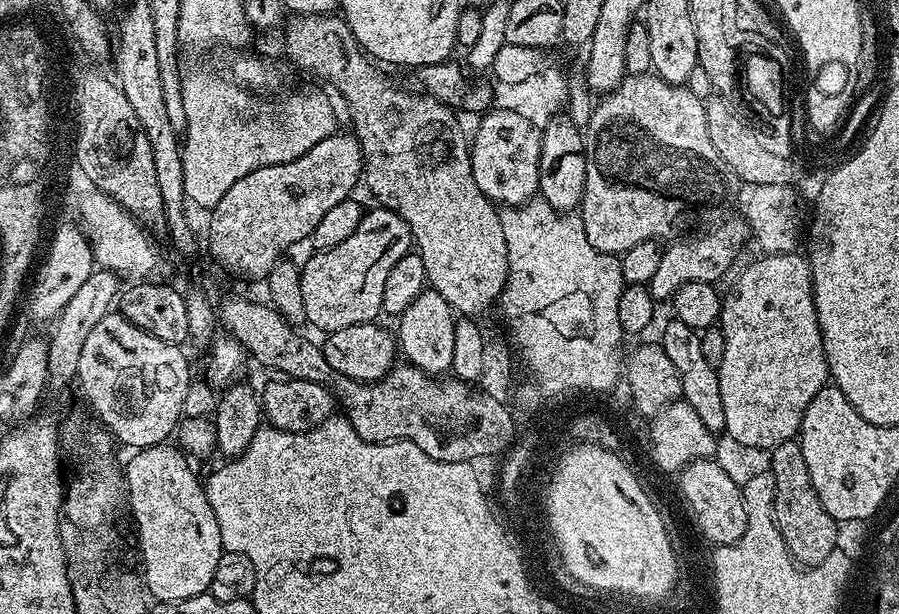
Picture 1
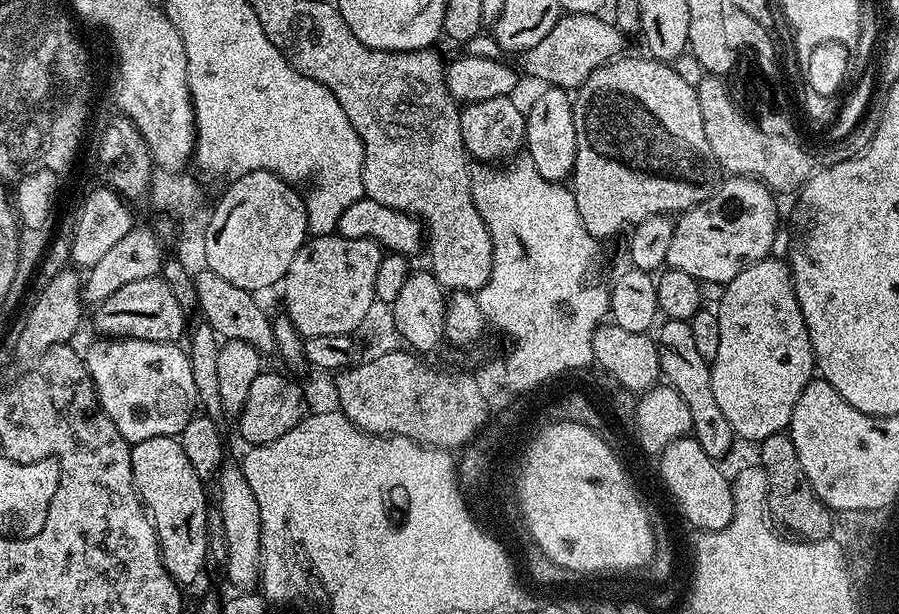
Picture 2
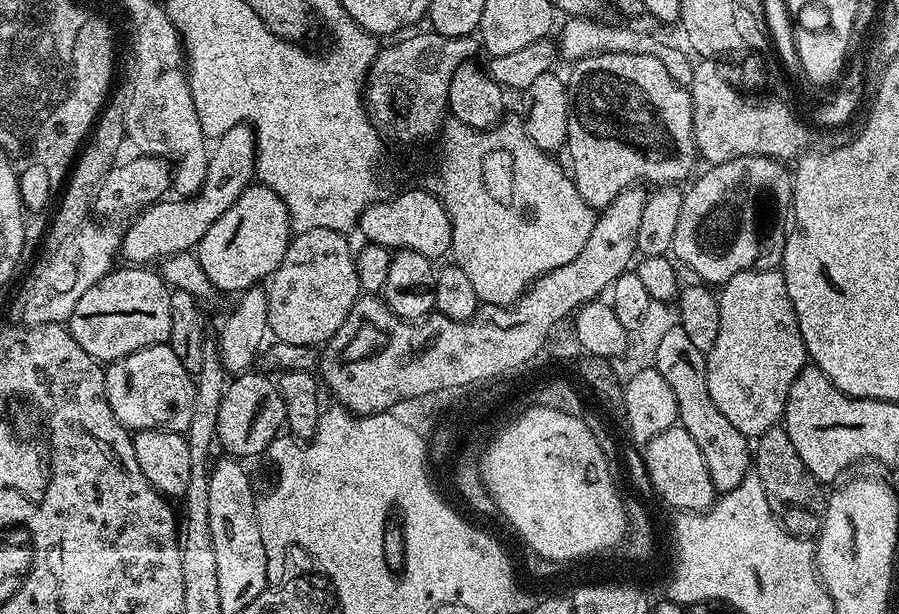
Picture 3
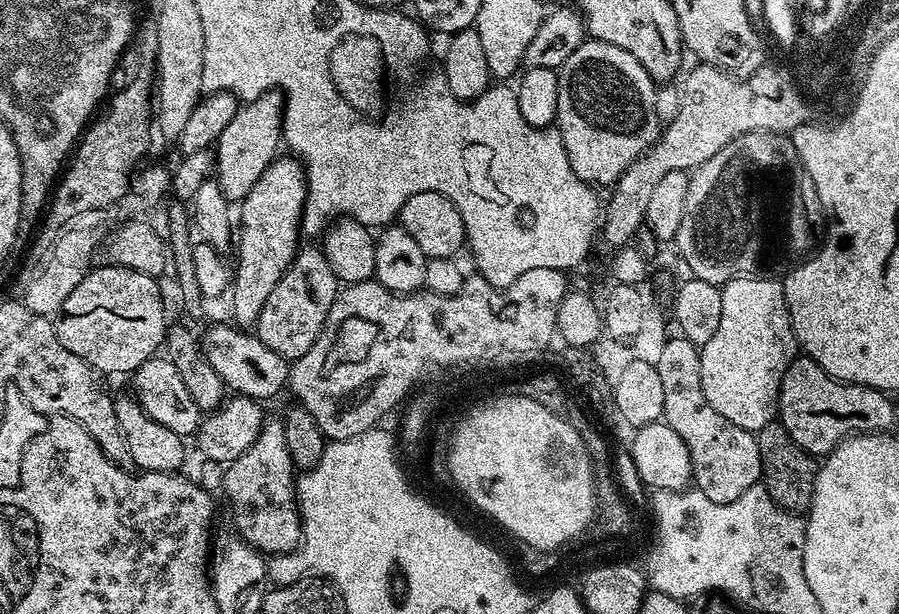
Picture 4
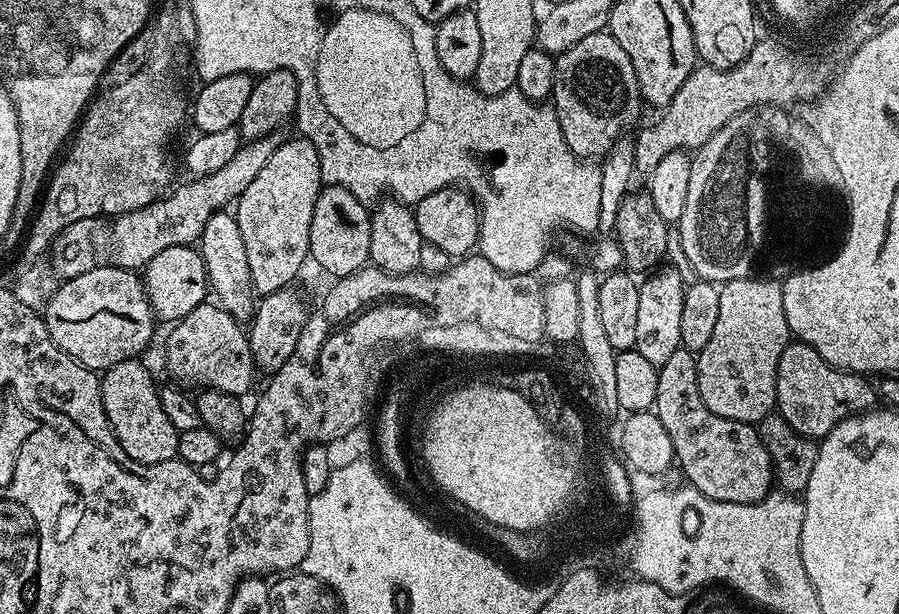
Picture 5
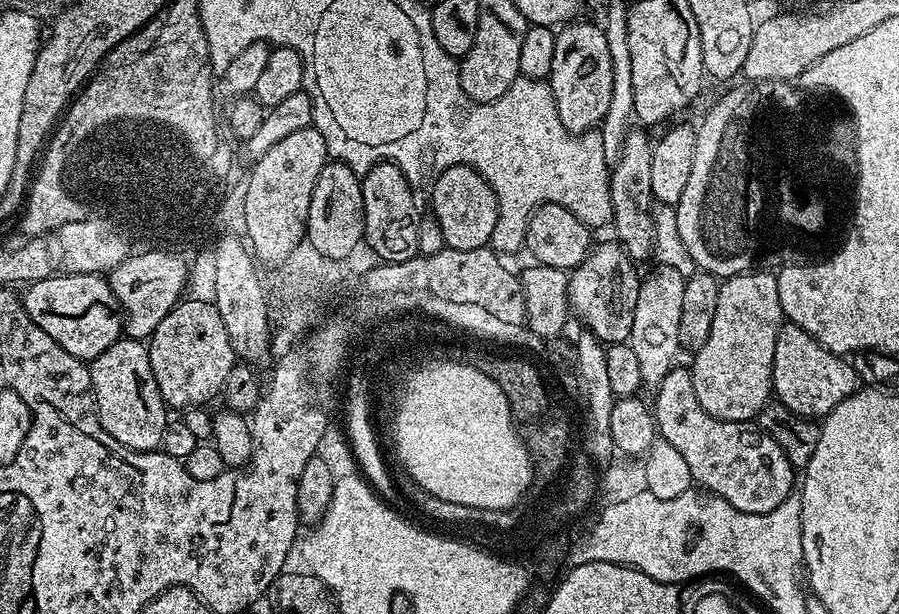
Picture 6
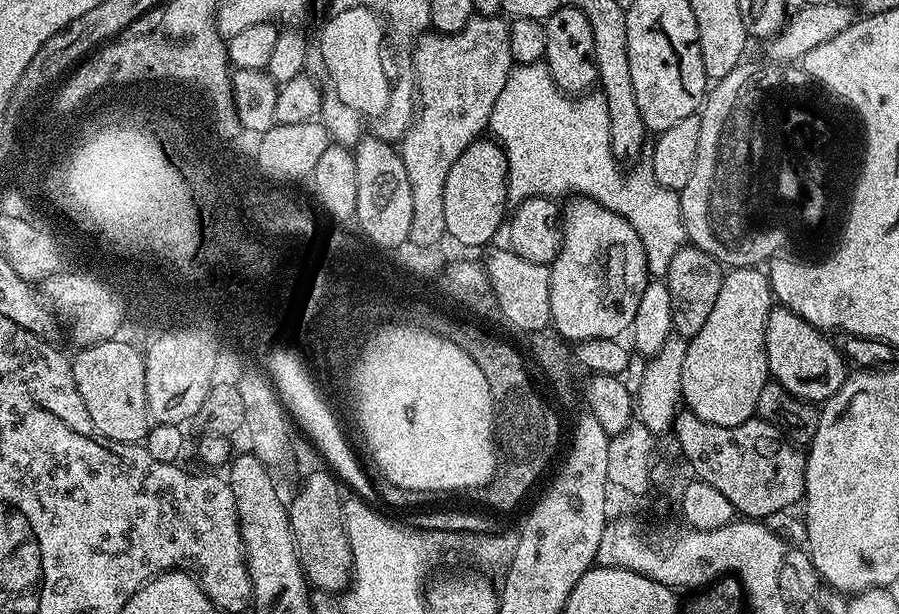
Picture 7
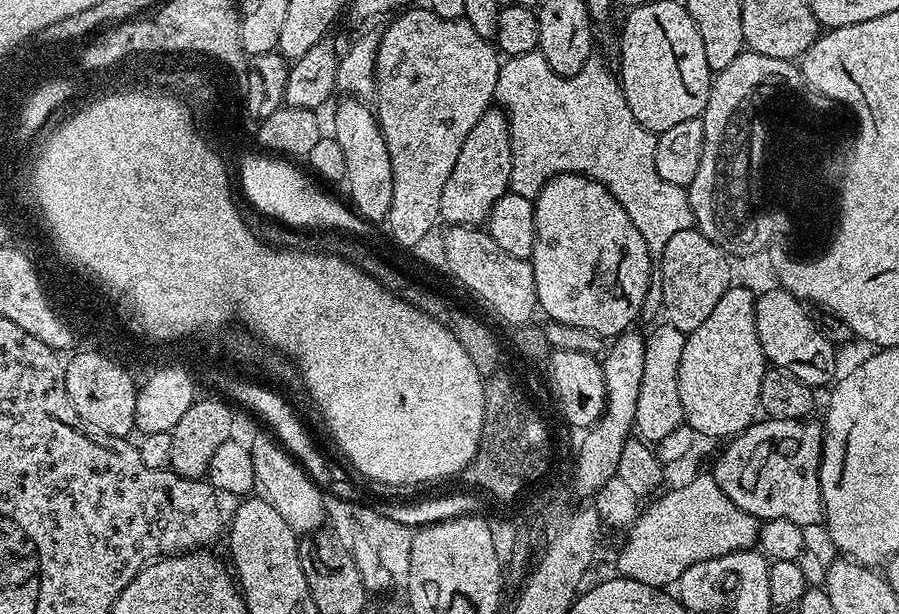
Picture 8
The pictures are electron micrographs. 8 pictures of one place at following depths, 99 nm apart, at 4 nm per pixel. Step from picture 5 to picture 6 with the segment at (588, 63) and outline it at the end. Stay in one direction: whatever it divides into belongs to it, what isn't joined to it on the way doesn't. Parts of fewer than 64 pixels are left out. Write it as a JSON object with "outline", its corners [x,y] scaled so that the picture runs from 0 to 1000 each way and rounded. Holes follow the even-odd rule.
{"outline":[[[632,36],[618,52],[616,68],[616,103],[612,107],[610,138],[614,142],[614,158],[625,192],[625,205],[632,215],[660,213],[672,197],[679,178],[682,151],[683,116],[680,112],[677,77],[671,44],[663,39],[641,39]]]}

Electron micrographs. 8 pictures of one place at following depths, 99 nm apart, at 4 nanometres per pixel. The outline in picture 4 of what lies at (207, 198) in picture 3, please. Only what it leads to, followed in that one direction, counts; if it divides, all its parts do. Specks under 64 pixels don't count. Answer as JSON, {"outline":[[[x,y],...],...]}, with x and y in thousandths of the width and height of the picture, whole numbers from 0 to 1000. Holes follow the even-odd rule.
{"outline":[[[310,147],[294,150],[287,160],[268,168],[267,178],[238,236],[238,292],[255,329],[266,329],[283,309],[283,296],[291,290],[314,241],[316,213],[316,153]]]}

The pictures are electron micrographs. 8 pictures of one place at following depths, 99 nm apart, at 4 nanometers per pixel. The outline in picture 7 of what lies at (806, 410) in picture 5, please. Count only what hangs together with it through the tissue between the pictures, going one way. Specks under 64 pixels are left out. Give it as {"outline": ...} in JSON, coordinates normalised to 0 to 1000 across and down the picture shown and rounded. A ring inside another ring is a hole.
{"outline":[[[860,498],[852,518],[852,583],[854,609],[889,651],[915,655],[922,651],[939,627],[941,588],[931,562],[920,554],[918,542],[888,511],[871,498]]]}

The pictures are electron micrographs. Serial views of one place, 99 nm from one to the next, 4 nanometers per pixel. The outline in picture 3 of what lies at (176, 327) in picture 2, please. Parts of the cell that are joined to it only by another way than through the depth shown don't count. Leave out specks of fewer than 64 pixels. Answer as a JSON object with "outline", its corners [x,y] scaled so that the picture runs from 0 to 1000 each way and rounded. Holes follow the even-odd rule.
{"outline":[[[137,433],[108,456],[82,498],[73,533],[82,557],[112,590],[135,586],[159,567],[190,555],[189,469],[177,441],[165,433]]]}

